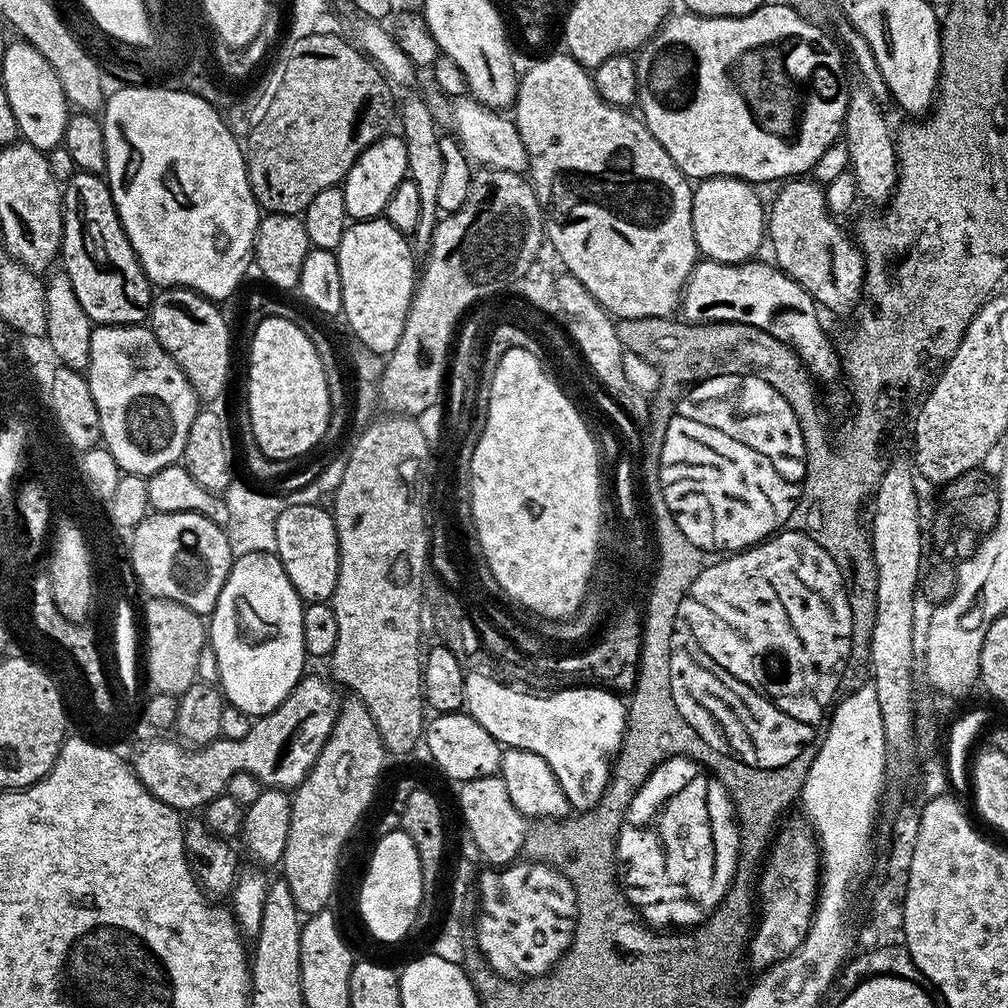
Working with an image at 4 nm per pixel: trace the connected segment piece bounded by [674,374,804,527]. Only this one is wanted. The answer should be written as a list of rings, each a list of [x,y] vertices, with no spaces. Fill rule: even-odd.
[[[745,374],[736,376],[736,384],[740,384],[740,400],[744,400],[744,408],[674,408],[674,412],[682,418],[718,426],[734,442],[746,448],[742,452],[752,452],[752,478],[756,478],[762,494],[766,494],[766,502],[778,508],[778,523],[783,527],[791,520],[796,503],[800,501],[804,482],[802,430],[798,418],[794,418],[794,410],[790,410],[786,398],[782,398],[770,382],[760,376]]]

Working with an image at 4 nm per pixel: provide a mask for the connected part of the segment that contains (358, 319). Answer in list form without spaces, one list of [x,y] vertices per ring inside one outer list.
[[[383,218],[357,220],[349,223],[342,234],[342,242],[334,251],[338,270],[342,274],[343,319],[348,319],[352,327],[352,336],[361,340],[367,348],[381,354],[391,354],[402,338],[406,314],[412,305],[412,294],[416,290],[418,264],[412,261],[412,248],[409,237],[403,236],[390,222]]]

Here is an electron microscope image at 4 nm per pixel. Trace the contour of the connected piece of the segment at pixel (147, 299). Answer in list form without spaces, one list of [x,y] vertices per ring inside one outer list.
[[[73,172],[62,188],[64,194],[64,243],[62,245],[62,271],[70,278],[82,310],[92,320],[93,325],[117,324],[130,326],[144,324],[152,310],[154,285],[144,273],[140,260],[124,232],[120,215],[116,212],[112,192],[107,179],[94,172]]]

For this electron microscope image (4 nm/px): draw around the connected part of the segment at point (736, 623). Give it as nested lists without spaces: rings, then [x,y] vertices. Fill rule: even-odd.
[[[784,530],[769,541],[761,541],[748,555],[731,558],[719,566],[712,565],[706,574],[700,576],[700,581],[695,582],[692,593],[682,598],[680,605],[686,609],[687,629],[696,641],[700,658],[708,661],[712,648],[716,648],[716,652],[732,652],[732,678],[744,676],[742,706],[751,710],[752,716],[780,716],[782,713],[782,710],[773,710],[770,702],[762,702],[750,690],[745,690],[745,685],[752,684],[748,676],[764,676],[764,672],[768,672],[768,680],[776,680],[776,676],[772,676],[772,668],[776,668],[776,664],[772,664],[772,660],[764,660],[764,656],[768,656],[764,648],[772,648],[772,644],[788,644],[788,648],[796,652],[796,688],[804,688],[804,680],[812,680],[812,676],[816,676],[816,696],[808,696],[808,700],[816,700],[817,712],[827,713],[833,707],[840,692],[842,670],[848,665],[852,615],[842,574],[834,558],[830,558],[814,538],[805,532]],[[748,660],[764,660],[764,664],[752,672],[752,664],[748,664]]]

